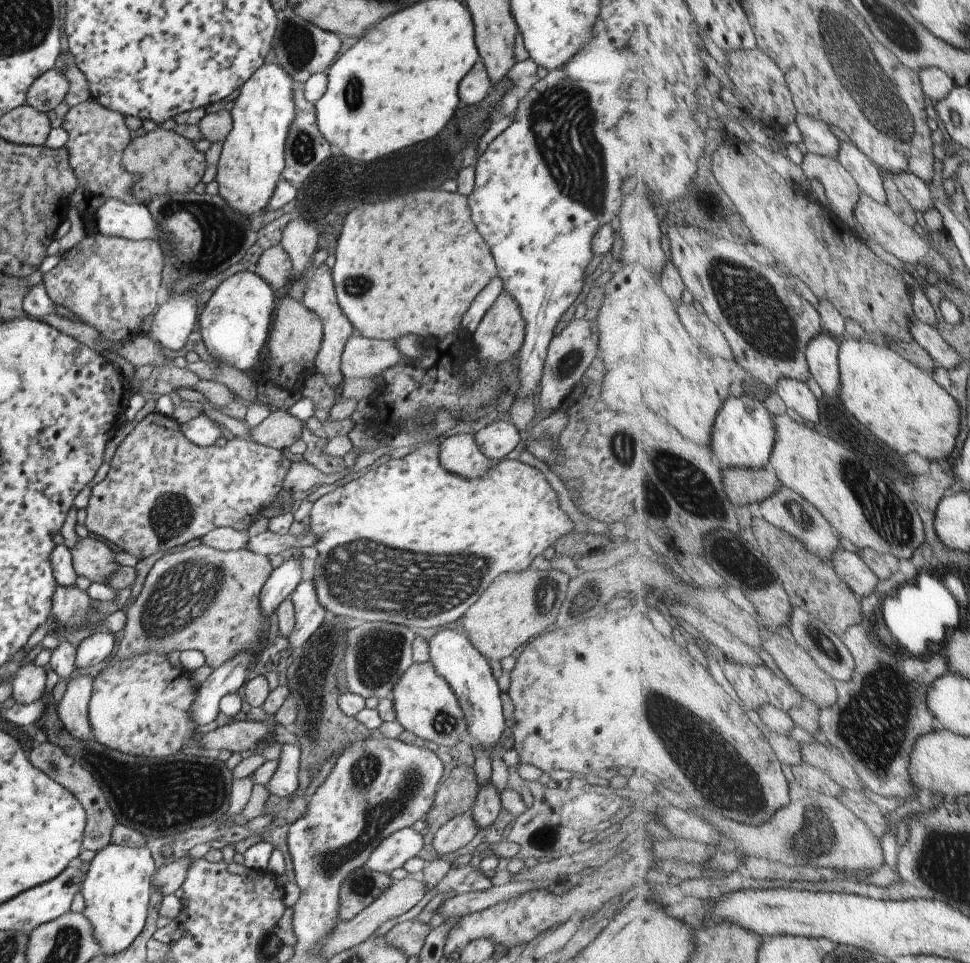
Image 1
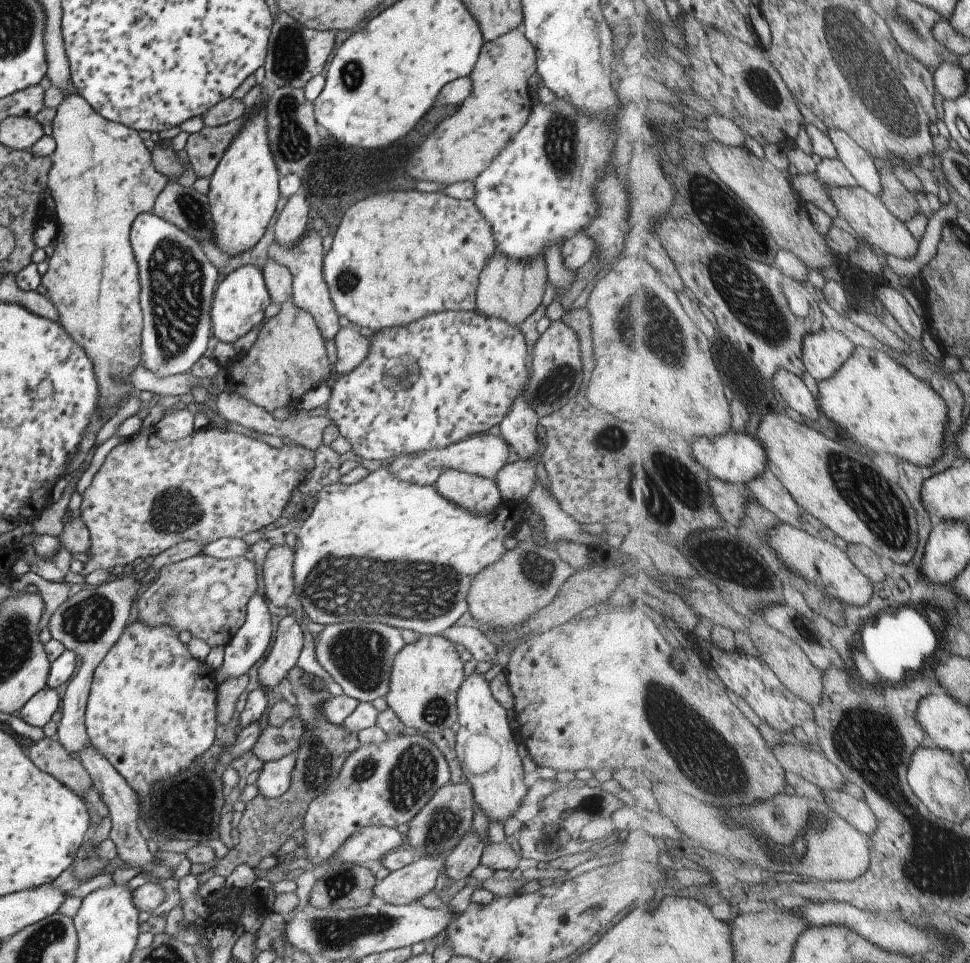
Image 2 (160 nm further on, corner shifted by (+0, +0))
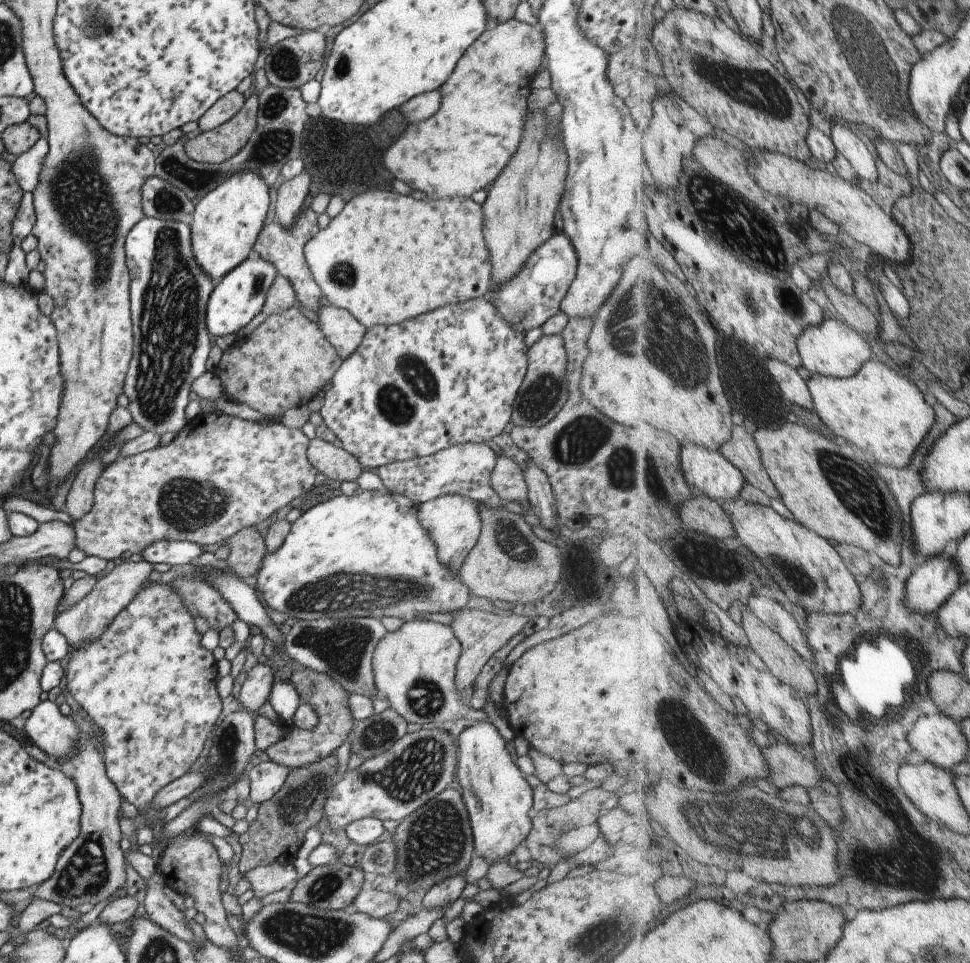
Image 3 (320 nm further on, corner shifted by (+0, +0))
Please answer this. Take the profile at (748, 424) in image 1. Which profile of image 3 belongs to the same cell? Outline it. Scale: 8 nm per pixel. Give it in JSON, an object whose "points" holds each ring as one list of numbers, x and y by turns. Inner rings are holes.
{"points":[[693,443,682,445,682,471,687,482,694,488,695,496,705,495,714,501,737,498,746,482,746,478,738,466,735,466,721,452,699,447]]}

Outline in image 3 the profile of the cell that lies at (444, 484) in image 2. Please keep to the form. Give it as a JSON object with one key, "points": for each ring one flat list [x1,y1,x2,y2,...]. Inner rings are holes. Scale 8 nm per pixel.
{"points":[[441,495,440,497,421,503,418,506,416,516,422,529,427,533,429,540,434,544,436,559,439,561,439,564,448,570,449,575,457,575,459,567,462,565,462,560,473,548,480,533,480,517,478,516,477,501,462,497,461,495]]}

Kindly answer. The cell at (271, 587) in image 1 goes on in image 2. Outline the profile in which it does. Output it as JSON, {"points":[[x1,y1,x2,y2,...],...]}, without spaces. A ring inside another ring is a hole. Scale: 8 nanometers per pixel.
{"points":[[257,594,251,596,246,604,243,624,225,644,222,662,213,671,217,686,229,676,247,673,251,665,263,656,271,634,271,612,262,597]]}

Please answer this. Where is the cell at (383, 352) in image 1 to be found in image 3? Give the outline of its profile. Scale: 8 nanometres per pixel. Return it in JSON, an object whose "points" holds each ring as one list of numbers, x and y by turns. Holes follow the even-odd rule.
{"points":[[321,305,315,313,316,325,341,360,353,354,363,338,364,326,350,312,331,305]]}

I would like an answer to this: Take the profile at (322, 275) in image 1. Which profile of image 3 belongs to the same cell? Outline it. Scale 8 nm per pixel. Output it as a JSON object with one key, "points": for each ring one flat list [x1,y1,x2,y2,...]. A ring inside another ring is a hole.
{"points":[[306,207,300,210,298,217,295,217,294,223,290,227,285,228,276,220,269,224,264,224,252,246,255,255,271,261,278,270,278,274,291,283,296,298,295,302,299,303,303,308,311,309,314,312,321,306,319,304,320,299,318,299,321,294,307,266,303,249,307,240,318,231,316,217,317,214,313,212,311,207]]}

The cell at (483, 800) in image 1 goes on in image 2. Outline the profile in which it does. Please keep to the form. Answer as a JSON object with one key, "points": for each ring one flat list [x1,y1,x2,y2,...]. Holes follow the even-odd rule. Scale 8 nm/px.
{"points":[[472,828,459,841,459,844,444,858,440,871,449,880,469,878,470,872,480,864,483,848,481,840,475,836]]}

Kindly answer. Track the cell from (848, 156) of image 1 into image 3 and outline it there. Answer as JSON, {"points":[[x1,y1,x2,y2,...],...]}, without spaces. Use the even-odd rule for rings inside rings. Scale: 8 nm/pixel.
{"points":[[836,123,831,126,831,132,831,138,838,152,842,152,849,159,859,176,871,182,877,181,875,156,871,154,867,144,861,140,861,136,853,132,849,125,843,126,843,124]]}

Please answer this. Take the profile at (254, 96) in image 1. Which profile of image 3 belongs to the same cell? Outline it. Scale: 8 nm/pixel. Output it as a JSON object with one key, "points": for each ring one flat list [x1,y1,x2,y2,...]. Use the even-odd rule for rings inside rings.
{"points":[[242,171,220,181,218,187,195,200,188,225,191,254,214,283,253,254,253,243,269,208,267,188,255,173]]}

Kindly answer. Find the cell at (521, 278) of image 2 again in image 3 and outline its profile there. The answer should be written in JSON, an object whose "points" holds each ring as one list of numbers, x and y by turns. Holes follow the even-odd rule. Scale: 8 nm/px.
{"points":[[525,108,522,120,522,133,518,147,510,156,502,171,486,189,486,197,482,203,482,235,486,244,492,267,490,268,490,290,496,291,499,285,512,280,514,274,526,263,531,251,539,247,553,232,553,216,558,210,558,202,566,177,567,159,562,143,560,120,546,118,543,109,528,110],[547,127,555,127,556,133,551,135]]}

